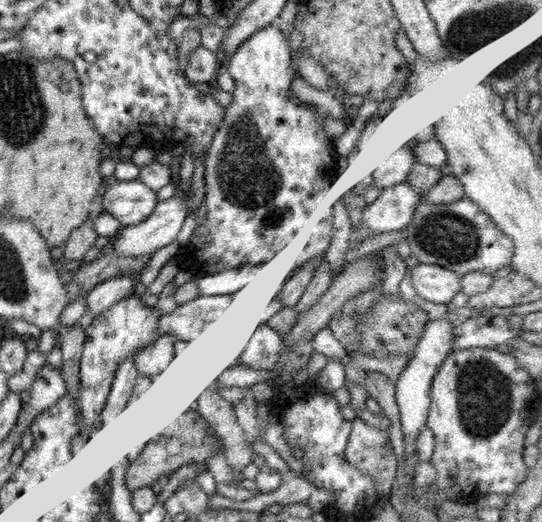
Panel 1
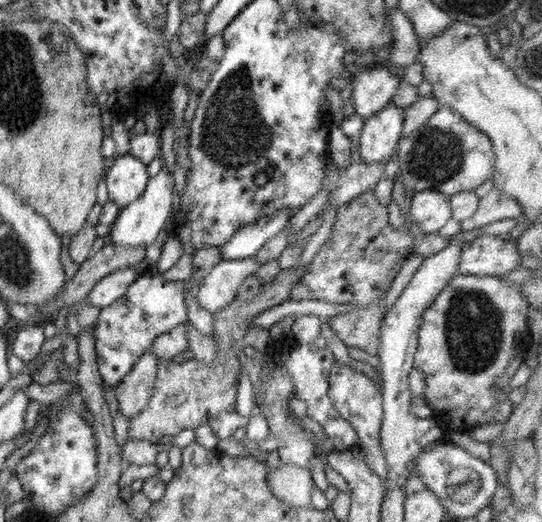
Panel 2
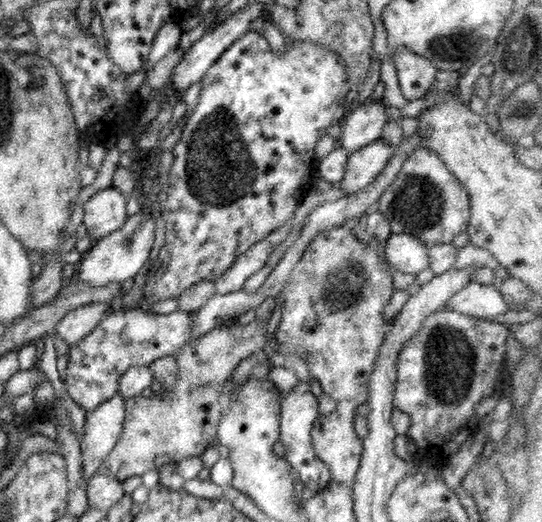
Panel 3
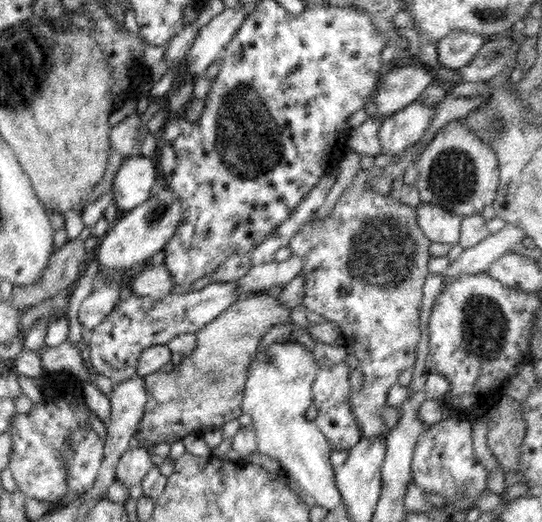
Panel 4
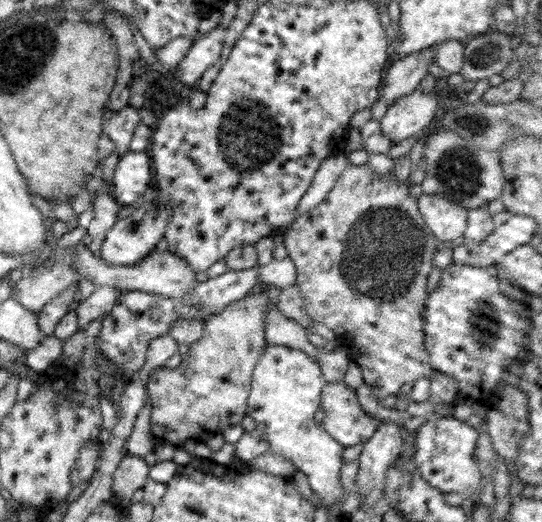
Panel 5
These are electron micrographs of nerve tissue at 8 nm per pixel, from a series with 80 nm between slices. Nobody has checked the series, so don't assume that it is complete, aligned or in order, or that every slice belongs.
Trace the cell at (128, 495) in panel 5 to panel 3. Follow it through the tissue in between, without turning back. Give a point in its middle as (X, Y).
(103, 491)

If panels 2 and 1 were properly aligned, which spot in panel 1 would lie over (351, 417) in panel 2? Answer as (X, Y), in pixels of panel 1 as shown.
(363, 477)

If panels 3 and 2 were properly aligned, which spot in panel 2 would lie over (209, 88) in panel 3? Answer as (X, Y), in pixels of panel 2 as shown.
(225, 52)

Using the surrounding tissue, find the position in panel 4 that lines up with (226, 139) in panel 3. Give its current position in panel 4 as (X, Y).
(253, 109)

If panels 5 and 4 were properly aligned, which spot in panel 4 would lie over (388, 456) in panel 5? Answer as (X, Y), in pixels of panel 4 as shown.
(380, 454)

